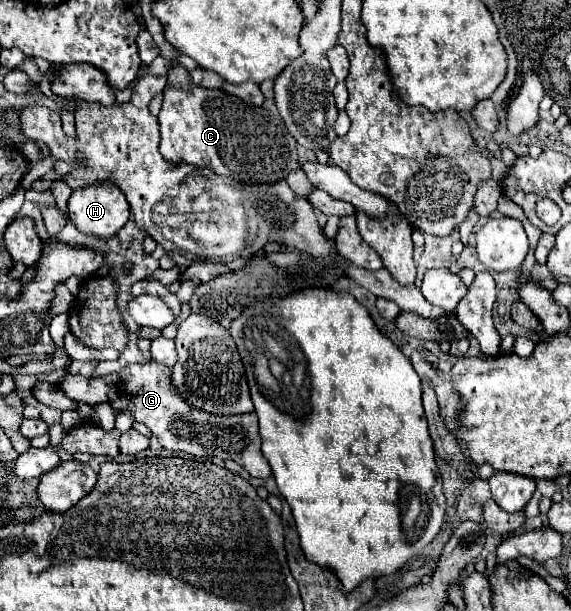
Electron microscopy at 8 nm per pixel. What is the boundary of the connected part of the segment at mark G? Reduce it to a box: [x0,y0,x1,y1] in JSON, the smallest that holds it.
[56,361,272,481]

